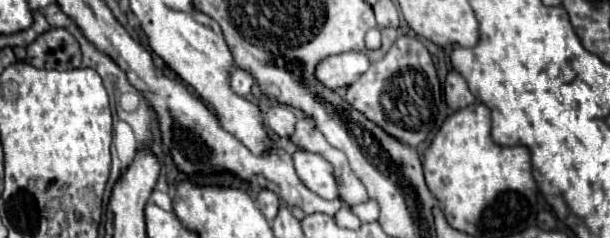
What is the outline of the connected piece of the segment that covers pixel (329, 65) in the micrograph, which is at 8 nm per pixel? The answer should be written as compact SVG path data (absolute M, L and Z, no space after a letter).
M359 52L335 54L319 62L319 66L315 68L315 78L319 78L323 86L339 90L353 84L369 68L369 64L369 58Z

